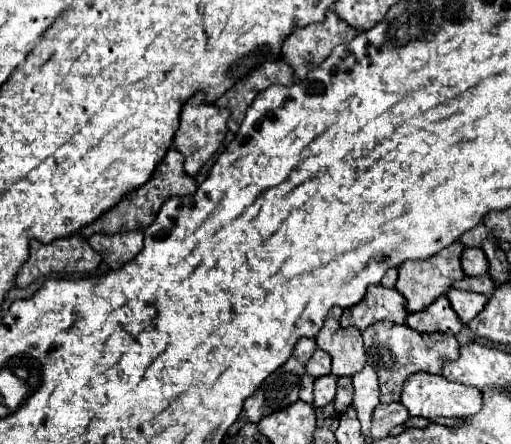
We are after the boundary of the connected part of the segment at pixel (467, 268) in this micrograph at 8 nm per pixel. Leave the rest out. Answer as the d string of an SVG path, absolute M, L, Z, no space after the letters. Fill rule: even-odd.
M466 248L462 254L462 268L466 276L482 276L488 272L490 264L482 248Z

